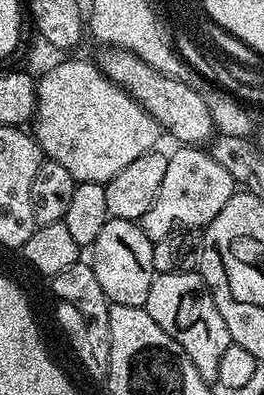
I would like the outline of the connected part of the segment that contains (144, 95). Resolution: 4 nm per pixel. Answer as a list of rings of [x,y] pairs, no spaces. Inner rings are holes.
[[[125,48],[103,49],[98,67],[109,80],[112,80],[120,88],[125,88],[136,101],[138,101],[148,113],[153,116],[165,133],[168,132],[174,139],[180,140],[184,146],[204,146],[214,136],[212,115],[204,101],[203,91],[192,84],[182,82],[178,78],[170,78],[154,66],[142,62],[133,52],[127,52]]]

